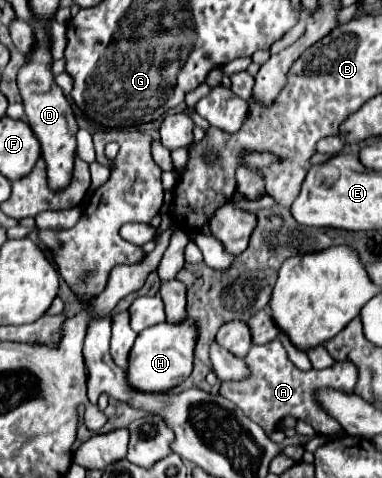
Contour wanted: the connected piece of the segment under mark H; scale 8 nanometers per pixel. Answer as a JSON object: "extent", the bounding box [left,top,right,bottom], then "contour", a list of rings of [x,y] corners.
{"extent":[127,317,197,393],"contour":[[[191,317],[183,319],[181,323],[159,323],[151,329],[145,329],[137,335],[137,341],[129,355],[129,369],[127,377],[129,383],[145,393],[169,391],[181,385],[193,371],[193,357],[195,357],[195,337],[197,337],[195,321]]]}

